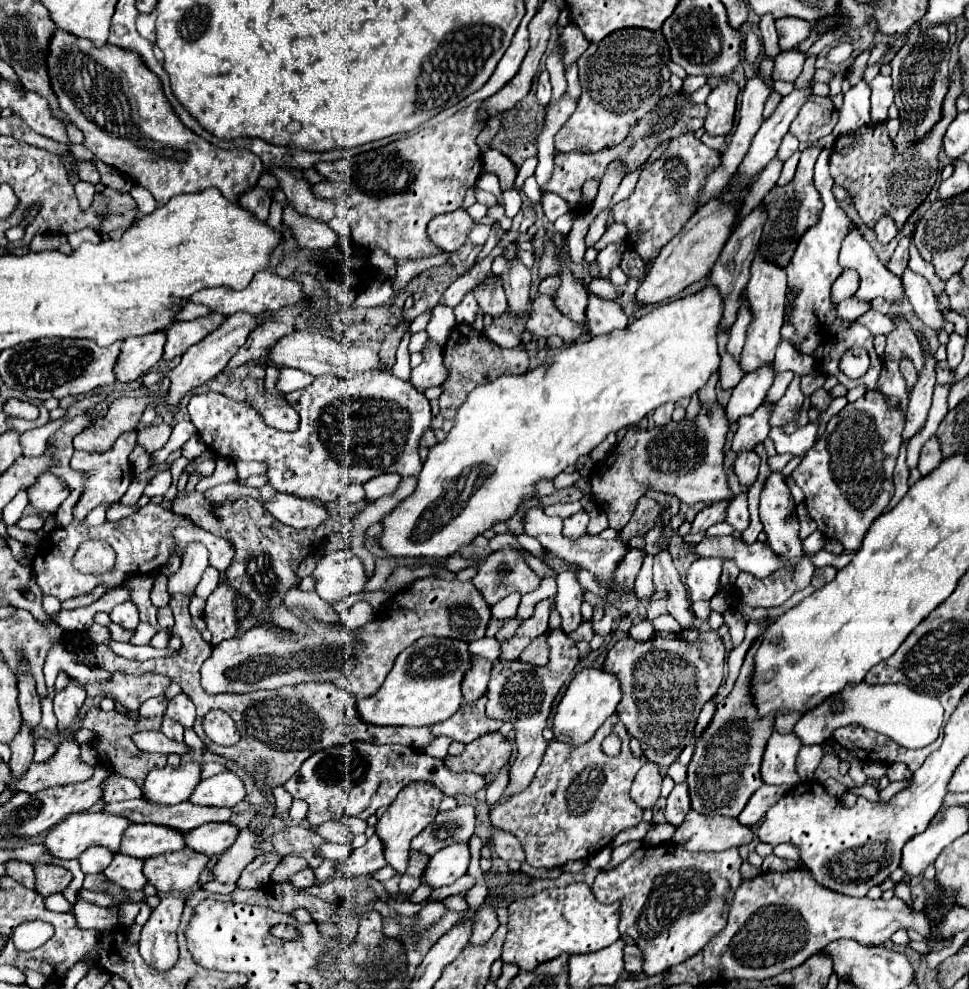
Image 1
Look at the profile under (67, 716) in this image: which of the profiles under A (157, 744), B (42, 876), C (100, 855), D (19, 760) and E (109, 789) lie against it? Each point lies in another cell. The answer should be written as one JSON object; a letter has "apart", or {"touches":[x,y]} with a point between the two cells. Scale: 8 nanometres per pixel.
{"A":"apart","B":"apart","C":"apart","D":"apart","E":"apart"}

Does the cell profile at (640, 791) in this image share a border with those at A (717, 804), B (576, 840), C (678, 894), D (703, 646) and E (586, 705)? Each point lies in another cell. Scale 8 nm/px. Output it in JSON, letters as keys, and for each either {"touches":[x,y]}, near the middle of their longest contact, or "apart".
{"A":"apart","B":{"touches":[630,788]},"C":"apart","D":{"touches":[654,763]},"E":"apart"}

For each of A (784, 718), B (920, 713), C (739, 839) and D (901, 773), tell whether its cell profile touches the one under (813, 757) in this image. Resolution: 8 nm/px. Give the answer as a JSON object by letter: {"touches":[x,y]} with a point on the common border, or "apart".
{"A":"apart","B":{"touches":[811,744]},"C":"apart","D":"apart"}

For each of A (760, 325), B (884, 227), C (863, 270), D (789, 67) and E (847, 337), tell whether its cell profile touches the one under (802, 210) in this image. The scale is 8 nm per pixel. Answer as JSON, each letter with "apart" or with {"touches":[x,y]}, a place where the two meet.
{"A":{"touches":[770,261]},"B":"apart","C":"apart","D":"apart","E":{"touches":[820,210]}}

